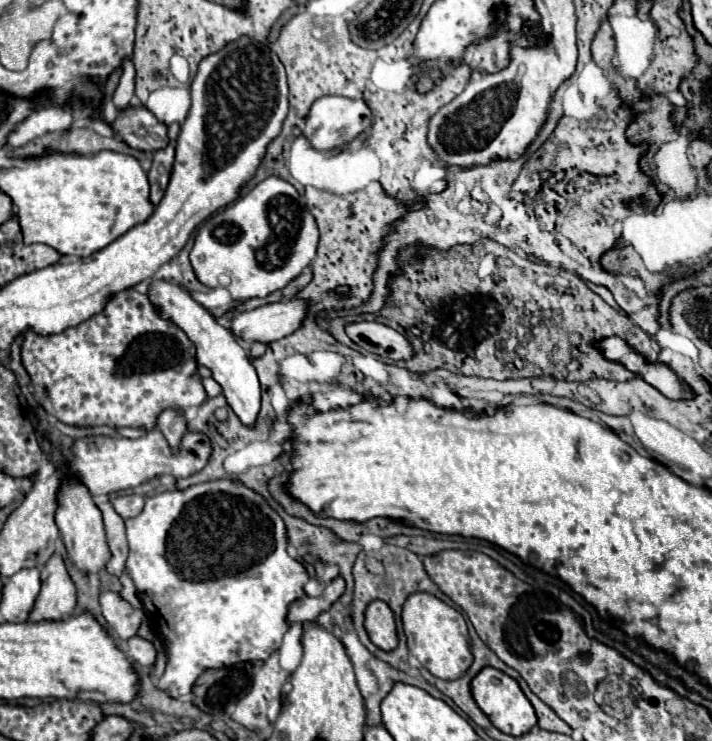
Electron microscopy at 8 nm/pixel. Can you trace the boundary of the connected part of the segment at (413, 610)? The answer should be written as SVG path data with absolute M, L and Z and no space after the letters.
M417 592L415 596L407 598L407 604L403 606L403 630L411 656L441 680L457 680L473 664L465 618L455 608L447 606L431 594Z

